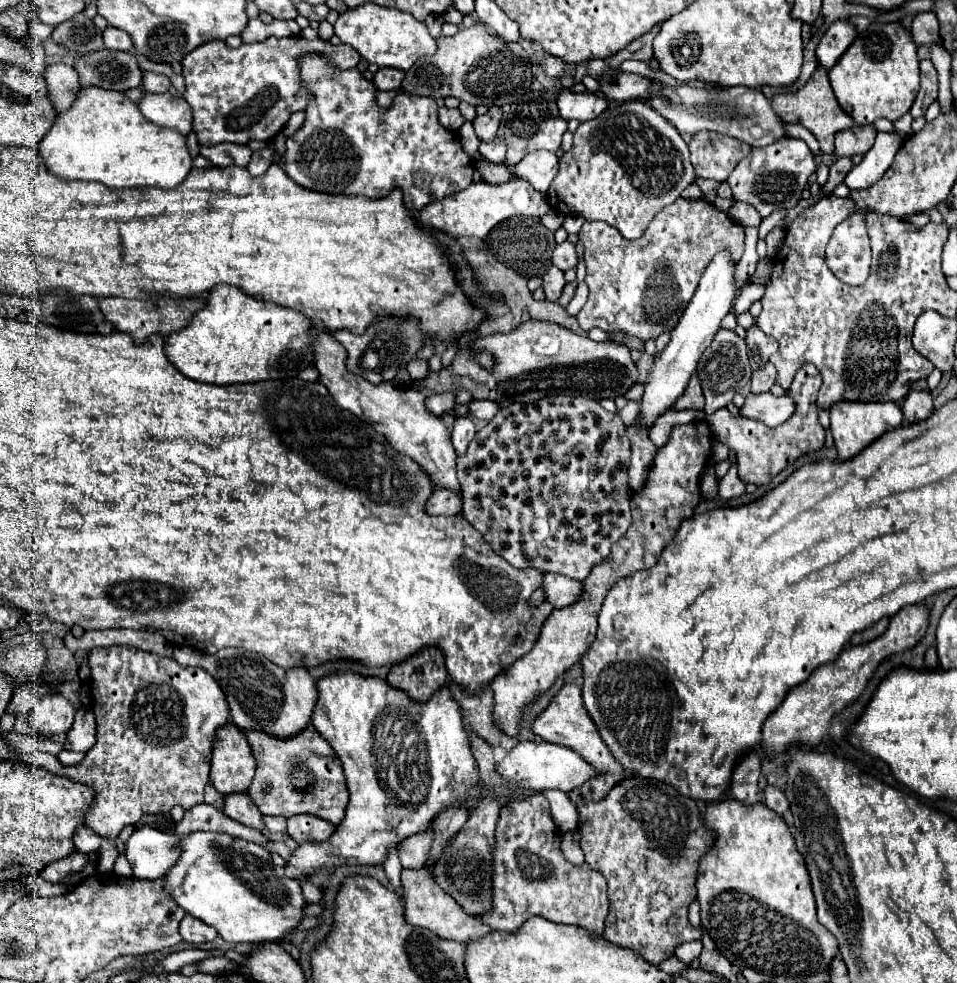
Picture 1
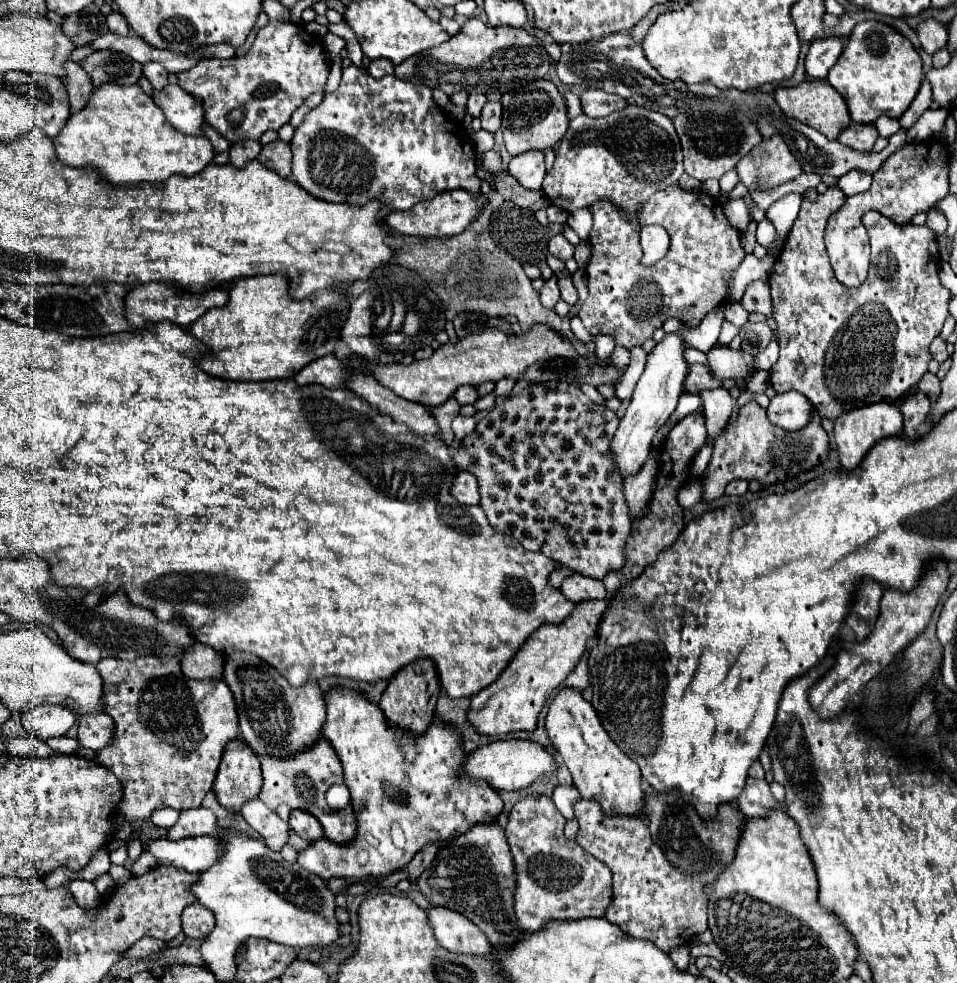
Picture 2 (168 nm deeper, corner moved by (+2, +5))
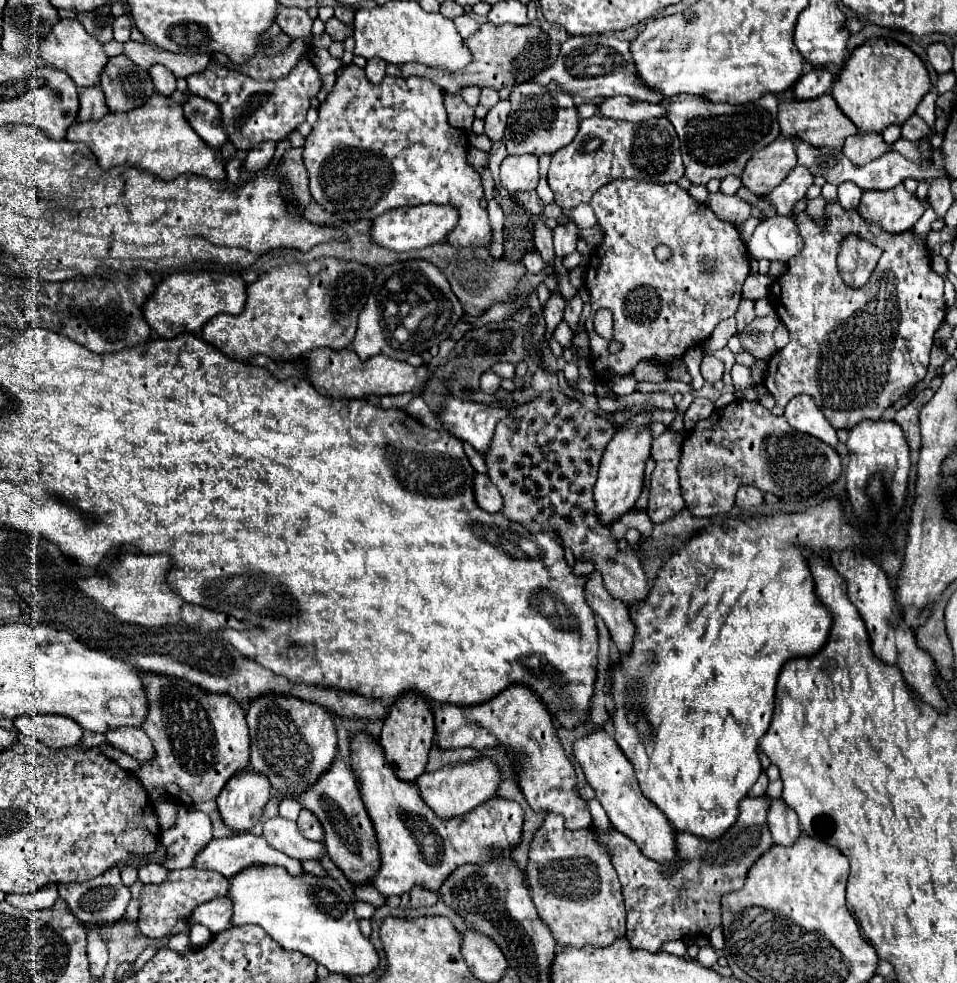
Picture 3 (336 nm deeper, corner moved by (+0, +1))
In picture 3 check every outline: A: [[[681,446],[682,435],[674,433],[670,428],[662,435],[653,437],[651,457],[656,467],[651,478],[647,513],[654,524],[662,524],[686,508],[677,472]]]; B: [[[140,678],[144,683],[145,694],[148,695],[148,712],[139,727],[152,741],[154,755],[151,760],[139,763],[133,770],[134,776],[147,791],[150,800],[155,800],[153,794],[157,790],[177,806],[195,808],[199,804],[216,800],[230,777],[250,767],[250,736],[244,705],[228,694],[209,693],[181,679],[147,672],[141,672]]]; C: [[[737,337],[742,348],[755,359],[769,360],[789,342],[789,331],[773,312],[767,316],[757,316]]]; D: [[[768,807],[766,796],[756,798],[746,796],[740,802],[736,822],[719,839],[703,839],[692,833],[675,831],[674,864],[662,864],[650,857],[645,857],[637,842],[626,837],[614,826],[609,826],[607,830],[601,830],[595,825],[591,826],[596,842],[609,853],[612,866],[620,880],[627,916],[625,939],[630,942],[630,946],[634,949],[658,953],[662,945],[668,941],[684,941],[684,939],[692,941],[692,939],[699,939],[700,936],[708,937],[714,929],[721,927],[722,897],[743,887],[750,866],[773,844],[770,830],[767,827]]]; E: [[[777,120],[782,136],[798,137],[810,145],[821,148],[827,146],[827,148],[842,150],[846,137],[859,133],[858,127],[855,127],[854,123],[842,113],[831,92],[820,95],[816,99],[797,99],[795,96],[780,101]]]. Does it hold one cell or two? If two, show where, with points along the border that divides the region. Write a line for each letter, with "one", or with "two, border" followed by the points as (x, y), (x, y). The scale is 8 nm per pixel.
A: one
B: one
C: two, border (780, 321), (772, 333), (774, 345), (777, 349)
D: one
E: one

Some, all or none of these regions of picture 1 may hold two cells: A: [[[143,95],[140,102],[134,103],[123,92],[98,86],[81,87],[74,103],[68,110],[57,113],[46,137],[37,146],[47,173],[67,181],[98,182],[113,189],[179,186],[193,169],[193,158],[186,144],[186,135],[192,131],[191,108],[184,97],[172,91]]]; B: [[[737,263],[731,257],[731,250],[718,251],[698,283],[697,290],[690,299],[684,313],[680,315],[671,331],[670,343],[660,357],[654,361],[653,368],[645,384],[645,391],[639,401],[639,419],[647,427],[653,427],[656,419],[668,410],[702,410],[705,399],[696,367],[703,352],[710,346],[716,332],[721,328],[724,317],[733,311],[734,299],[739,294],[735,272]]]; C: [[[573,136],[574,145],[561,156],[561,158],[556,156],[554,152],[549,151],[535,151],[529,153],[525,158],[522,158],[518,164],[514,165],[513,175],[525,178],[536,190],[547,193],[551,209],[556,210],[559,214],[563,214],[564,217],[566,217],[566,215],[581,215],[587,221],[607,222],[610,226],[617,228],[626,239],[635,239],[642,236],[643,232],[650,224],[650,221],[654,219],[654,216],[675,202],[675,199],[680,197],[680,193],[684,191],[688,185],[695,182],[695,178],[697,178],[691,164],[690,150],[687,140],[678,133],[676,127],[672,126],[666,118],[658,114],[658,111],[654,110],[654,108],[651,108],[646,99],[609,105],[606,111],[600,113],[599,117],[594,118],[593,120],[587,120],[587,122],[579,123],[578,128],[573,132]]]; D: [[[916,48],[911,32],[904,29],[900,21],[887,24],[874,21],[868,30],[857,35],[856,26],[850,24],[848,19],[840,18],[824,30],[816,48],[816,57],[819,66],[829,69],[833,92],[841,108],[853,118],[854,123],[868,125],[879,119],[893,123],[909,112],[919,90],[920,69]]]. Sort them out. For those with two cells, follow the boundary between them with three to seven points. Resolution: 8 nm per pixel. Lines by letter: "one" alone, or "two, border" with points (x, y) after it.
A: two, border (137, 103), (139, 111), (147, 119), (185, 135)
B: two, border (694, 373), (690, 376), (683, 391), (673, 402), (671, 408)
C: two, border (560, 158), (557, 174), (549, 183), (547, 192)
D: two, border (857, 35), (843, 52), (829, 69)

